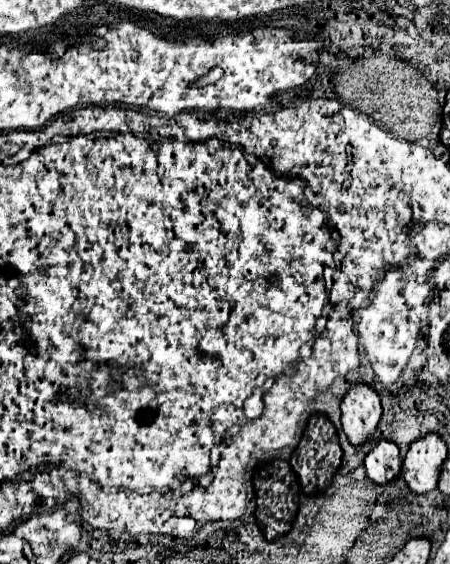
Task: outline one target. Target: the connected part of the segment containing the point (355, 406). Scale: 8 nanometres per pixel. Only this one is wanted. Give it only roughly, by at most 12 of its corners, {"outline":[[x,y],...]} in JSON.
{"outline":[[354,385],[344,395],[342,427],[364,445],[382,417],[378,393]]}

